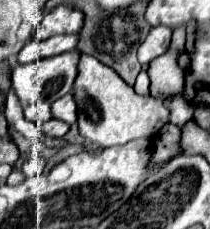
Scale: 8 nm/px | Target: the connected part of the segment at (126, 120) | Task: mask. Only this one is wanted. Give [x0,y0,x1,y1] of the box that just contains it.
[71,52,169,148]

